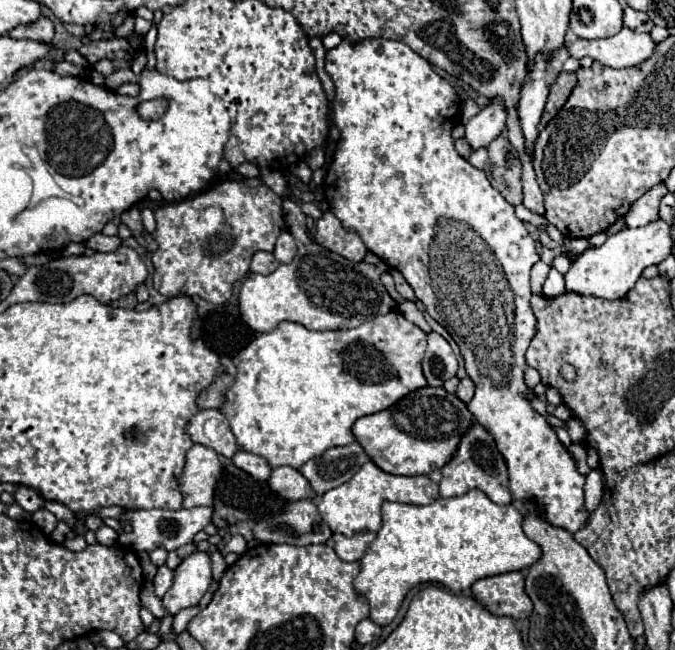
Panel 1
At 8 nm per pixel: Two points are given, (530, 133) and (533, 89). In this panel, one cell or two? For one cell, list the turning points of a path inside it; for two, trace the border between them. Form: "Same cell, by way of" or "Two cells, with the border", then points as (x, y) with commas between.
Same cell, by way of (531, 111)

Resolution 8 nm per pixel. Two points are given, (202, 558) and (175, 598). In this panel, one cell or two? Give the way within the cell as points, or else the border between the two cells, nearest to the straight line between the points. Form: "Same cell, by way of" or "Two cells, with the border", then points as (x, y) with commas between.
Same cell, by way of (182, 596), (179, 600)

